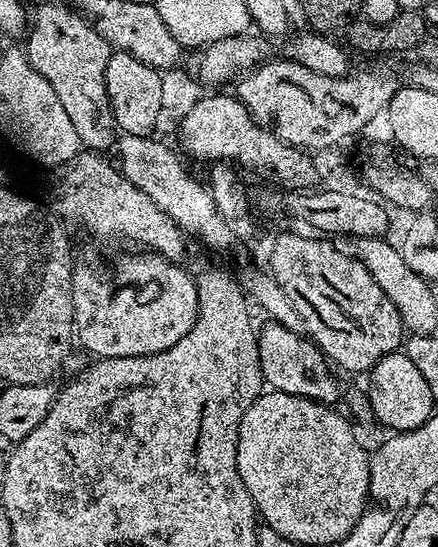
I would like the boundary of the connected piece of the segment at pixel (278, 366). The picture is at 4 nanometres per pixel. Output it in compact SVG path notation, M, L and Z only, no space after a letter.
M273 321L266 323L264 328L259 328L256 337L258 353L255 356L264 374L265 384L273 391L306 397L319 403L335 404L340 387L332 376L333 368L324 352L300 331L291 331L286 325Z

